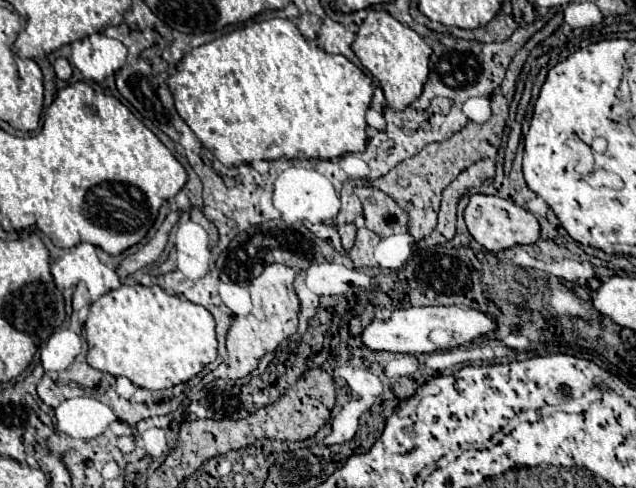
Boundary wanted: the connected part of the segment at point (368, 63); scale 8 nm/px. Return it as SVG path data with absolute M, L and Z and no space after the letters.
M371 9L367 13L351 47L367 73L379 81L385 99L393 109L401 111L421 95L429 77L431 47L413 29L401 25L385 9Z

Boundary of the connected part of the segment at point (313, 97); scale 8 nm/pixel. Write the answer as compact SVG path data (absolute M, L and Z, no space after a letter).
M269 19L269 21L263 21L263 23L253 23L253 25L231 31L231 33L211 41L211 43L205 43L205 45L193 49L191 53L187 53L181 59L181 63L177 67L177 73L167 79L167 85L169 85L171 93L173 93L173 97L175 97L175 91L177 91L177 113L191 127L191 131L199 137L199 141L225 167L237 167L237 165L253 163L253 161L259 161L259 159L269 159L271 161L271 159L281 159L281 157L285 157L285 159L335 159L335 157L341 157L345 153L361 153L365 149L365 143L367 143L365 111L369 109L369 103L371 103L373 91L375 91L375 85L373 85L371 77L367 77L347 57L325 53L315 43L309 43L299 33L295 23L291 23L289 19Z

